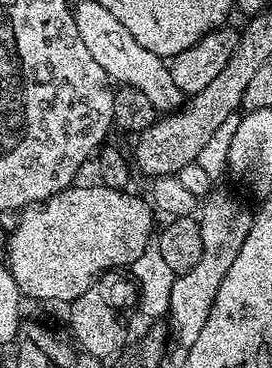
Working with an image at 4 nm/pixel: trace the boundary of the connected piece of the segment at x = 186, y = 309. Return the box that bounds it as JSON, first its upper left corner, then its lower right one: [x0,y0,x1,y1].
[167,189,253,349]

